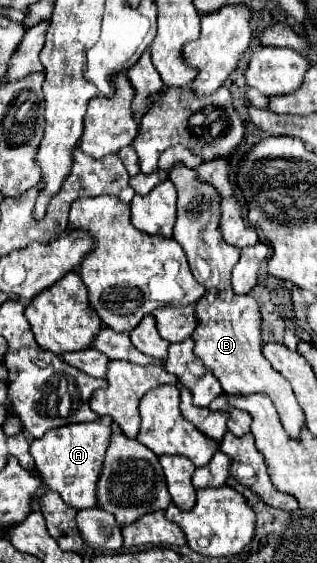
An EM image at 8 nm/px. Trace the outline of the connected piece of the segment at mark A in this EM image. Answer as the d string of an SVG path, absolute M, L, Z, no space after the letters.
M102 416L94 422L78 422L66 424L46 432L46 436L30 442L30 454L36 462L36 470L40 472L42 480L48 484L50 490L60 492L66 504L72 508L94 508L94 488L102 470L104 454L110 444L110 416Z

